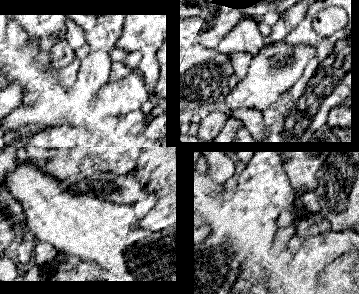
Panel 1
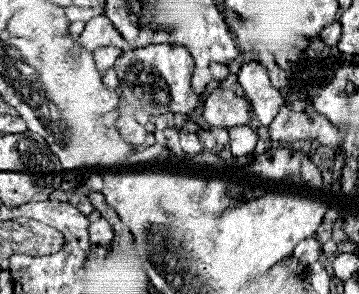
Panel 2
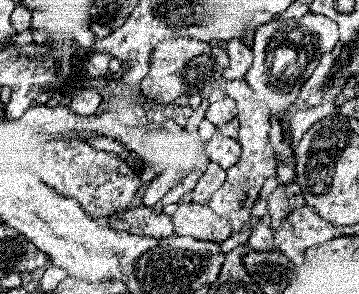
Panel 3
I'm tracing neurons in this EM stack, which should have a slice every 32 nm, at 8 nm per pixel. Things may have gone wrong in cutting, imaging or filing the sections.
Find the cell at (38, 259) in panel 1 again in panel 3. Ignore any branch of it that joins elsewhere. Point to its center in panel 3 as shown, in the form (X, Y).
(51, 278)

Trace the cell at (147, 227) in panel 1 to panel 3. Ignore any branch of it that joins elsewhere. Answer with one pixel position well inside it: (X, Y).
(197, 221)

